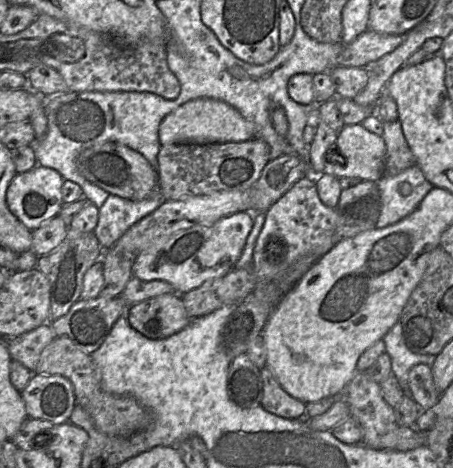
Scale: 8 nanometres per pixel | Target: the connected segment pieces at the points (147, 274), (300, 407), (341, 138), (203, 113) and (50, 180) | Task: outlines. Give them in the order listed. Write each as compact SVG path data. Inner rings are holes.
M239 211L211 225L196 224L180 230L141 252L132 265L132 275L143 281L168 282L177 294L189 292L204 282L223 277L235 269L253 224L254 213Z
M268 366L260 370L263 395L260 406L285 419L304 419L306 404L291 397L279 385Z
M361 123L345 125L338 132L335 145L326 152L325 174L377 183L384 176L385 160L382 135L368 131ZM336 149L345 159L345 165L334 162Z
M198 98L184 103L169 113L160 124L158 136L161 146L180 143L201 145L243 142L257 137L257 127L226 102Z
M37 164L27 172L16 174L6 192L7 206L28 229L35 230L59 214L63 206L63 183L64 179L59 172Z

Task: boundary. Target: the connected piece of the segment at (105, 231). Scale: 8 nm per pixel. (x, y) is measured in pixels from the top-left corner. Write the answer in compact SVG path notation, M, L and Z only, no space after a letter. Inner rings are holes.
M110 194L99 208L99 219L94 229L103 252L111 248L115 242L135 223L151 214L165 202L152 195L143 200L130 200Z

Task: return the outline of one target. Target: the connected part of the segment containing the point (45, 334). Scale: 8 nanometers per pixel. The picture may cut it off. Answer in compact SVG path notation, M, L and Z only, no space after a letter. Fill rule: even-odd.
M44 323L32 331L5 339L11 359L34 373L42 351L55 337L56 334L51 325Z

